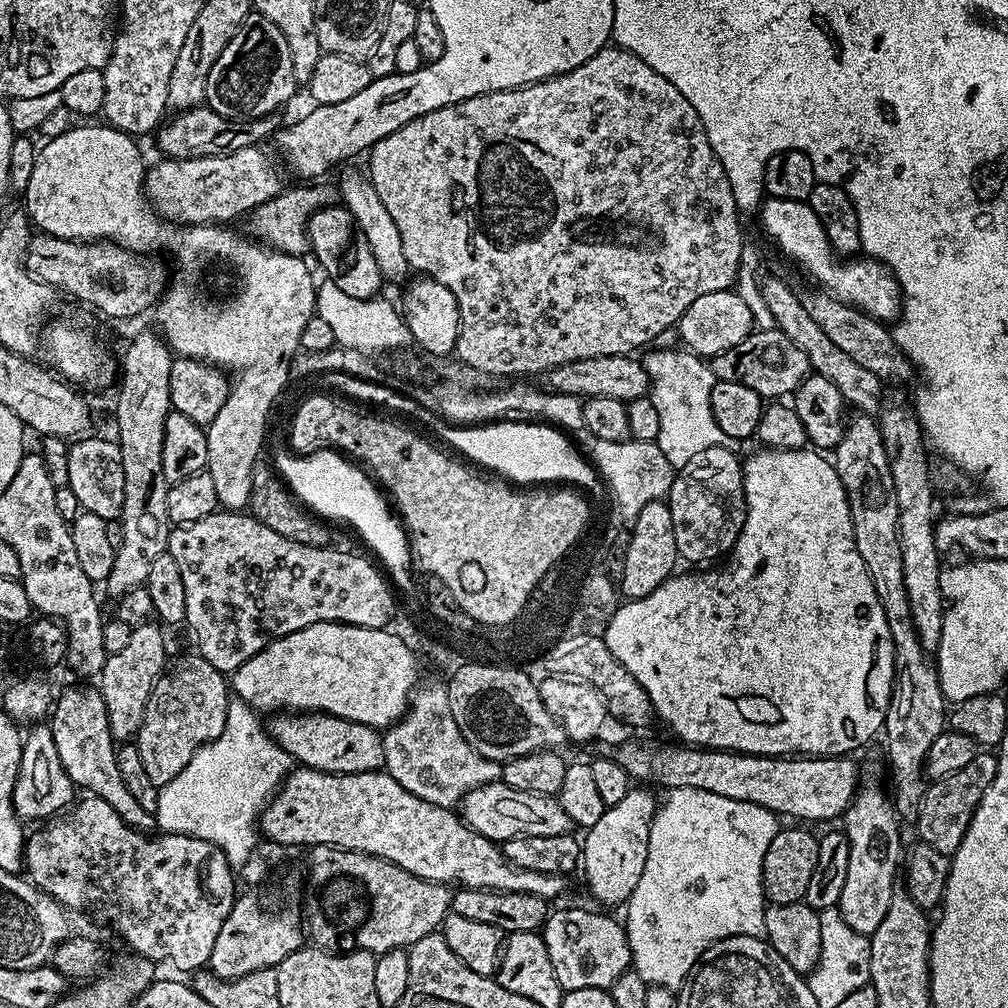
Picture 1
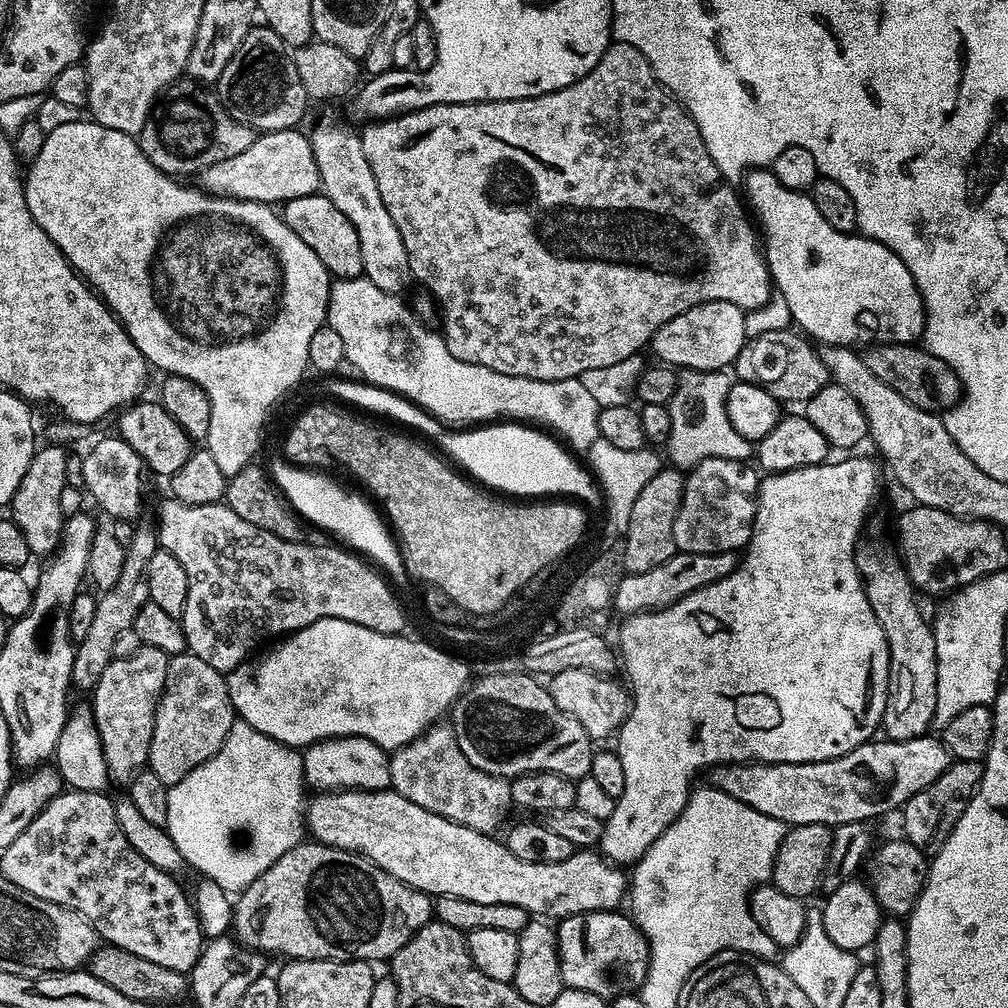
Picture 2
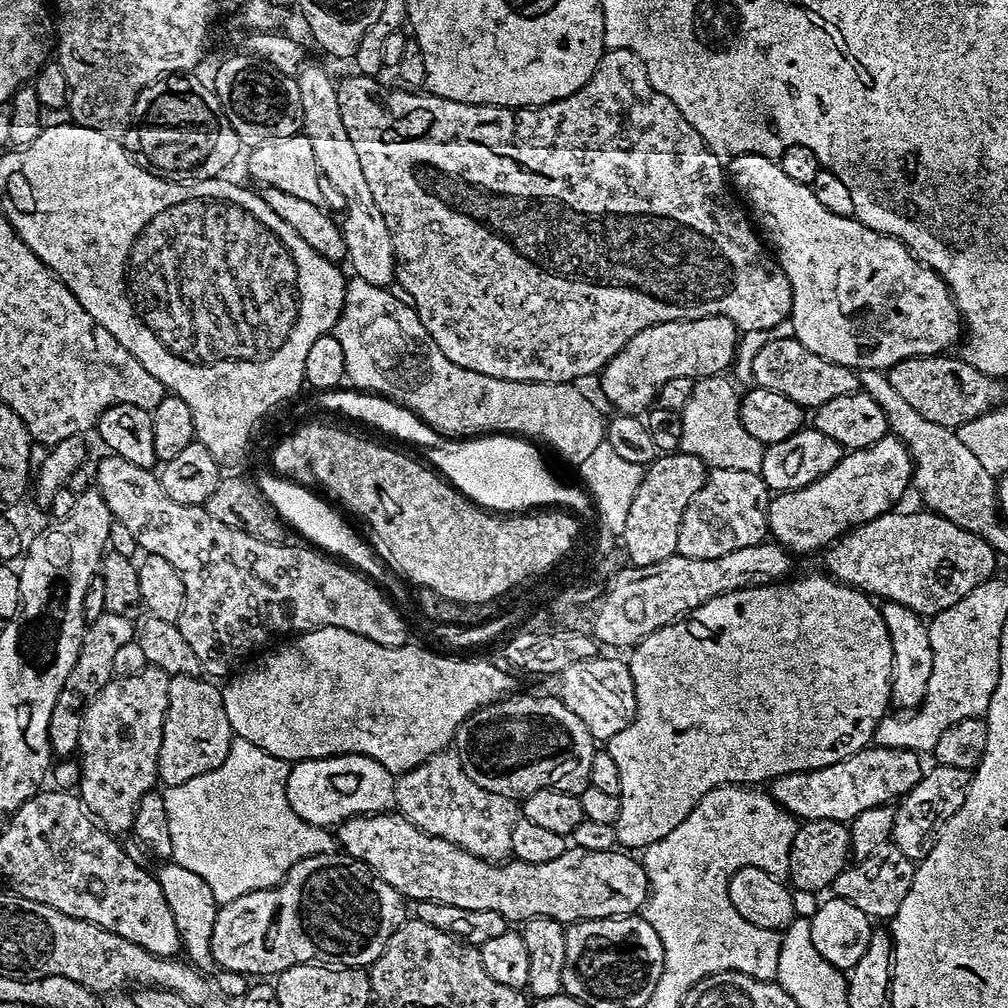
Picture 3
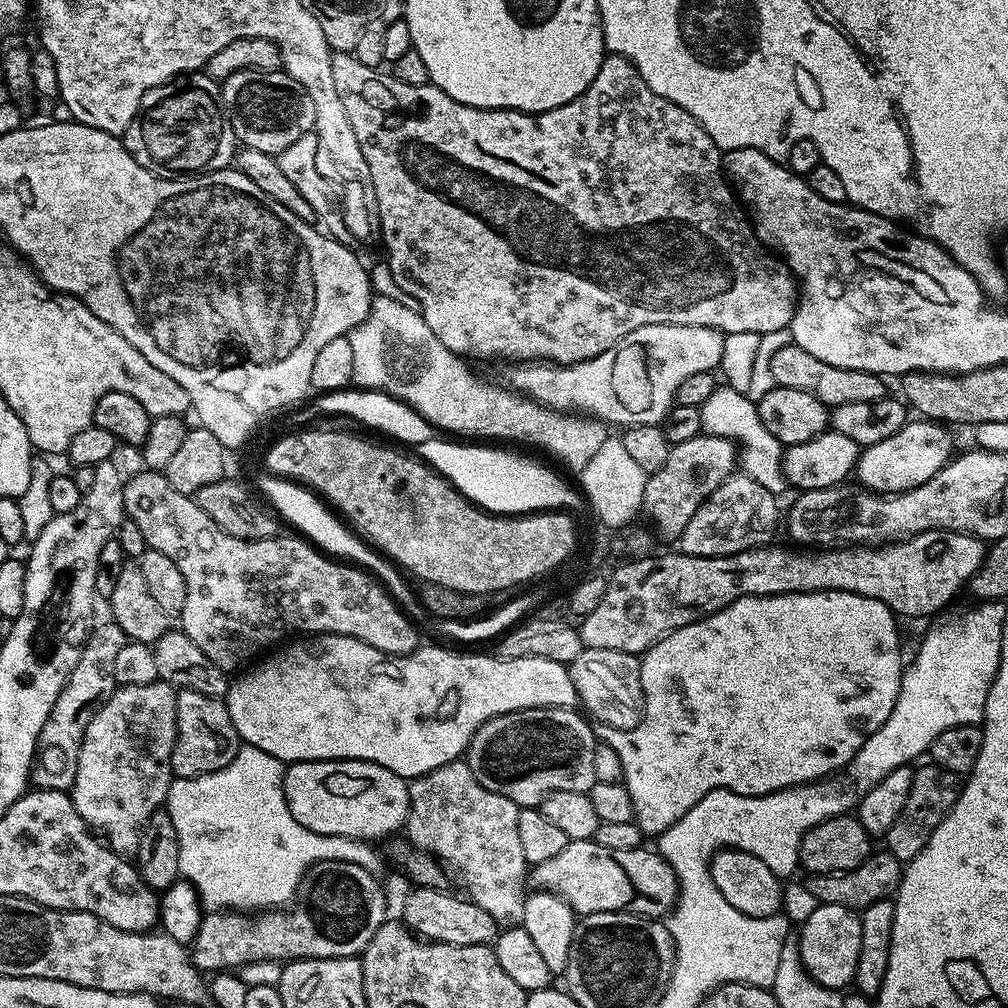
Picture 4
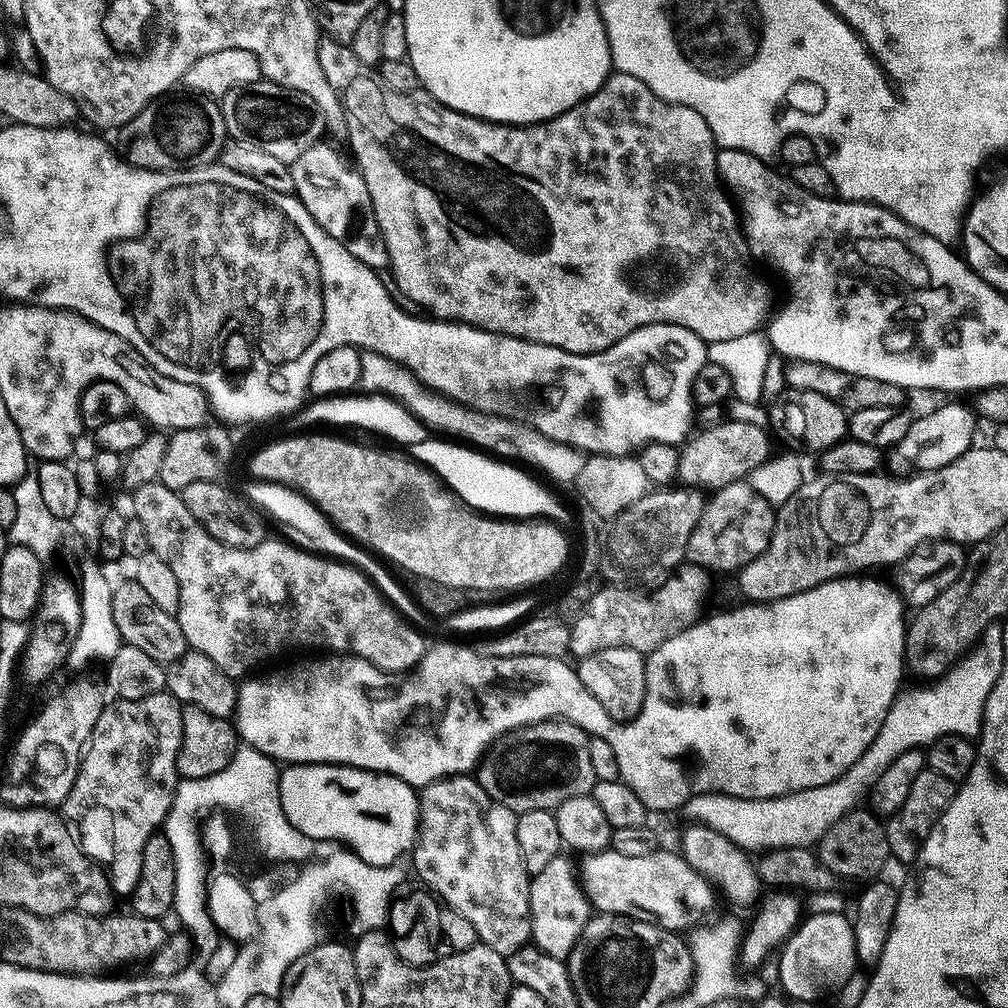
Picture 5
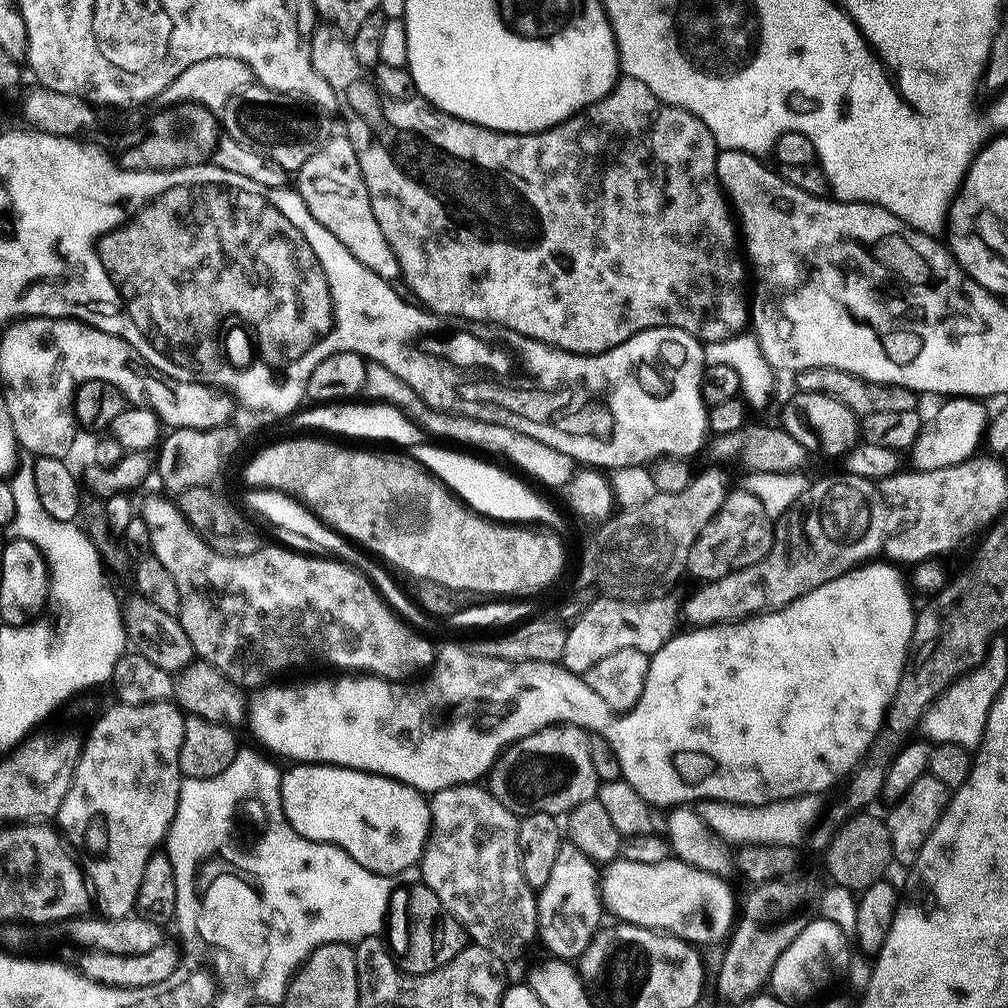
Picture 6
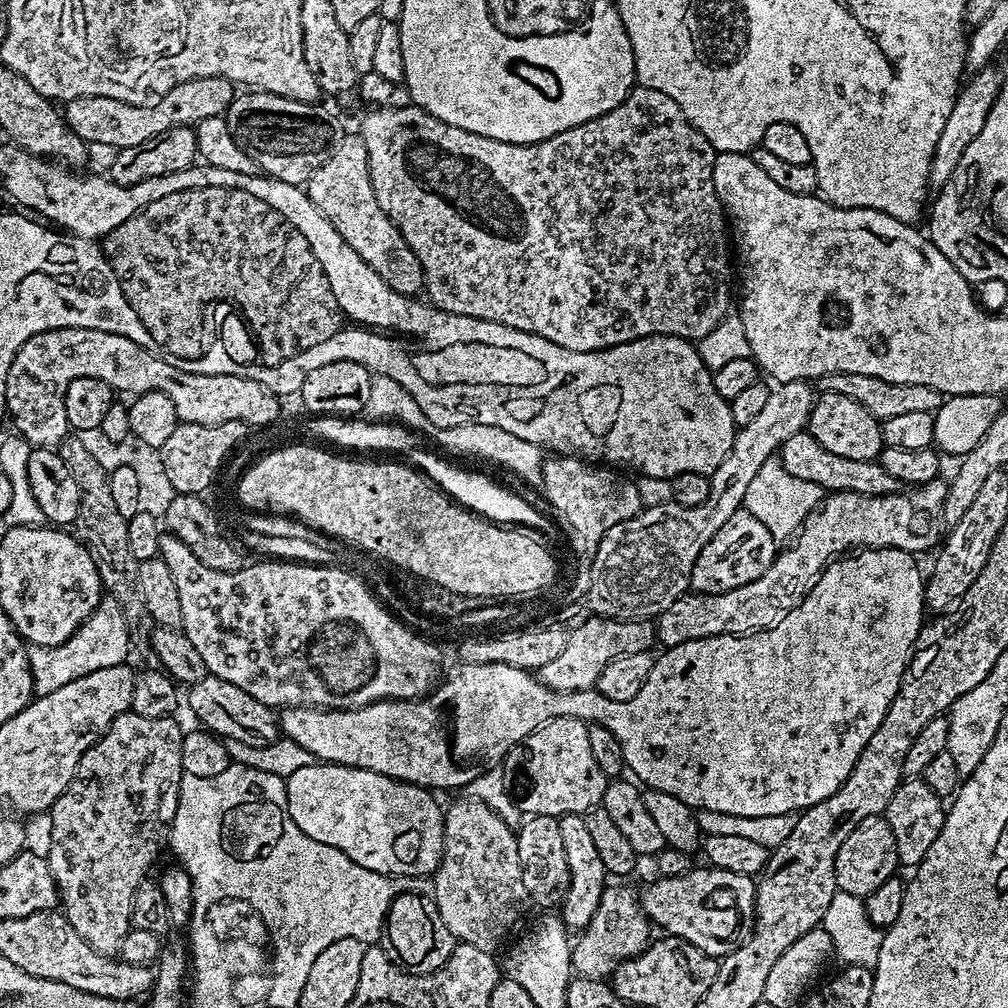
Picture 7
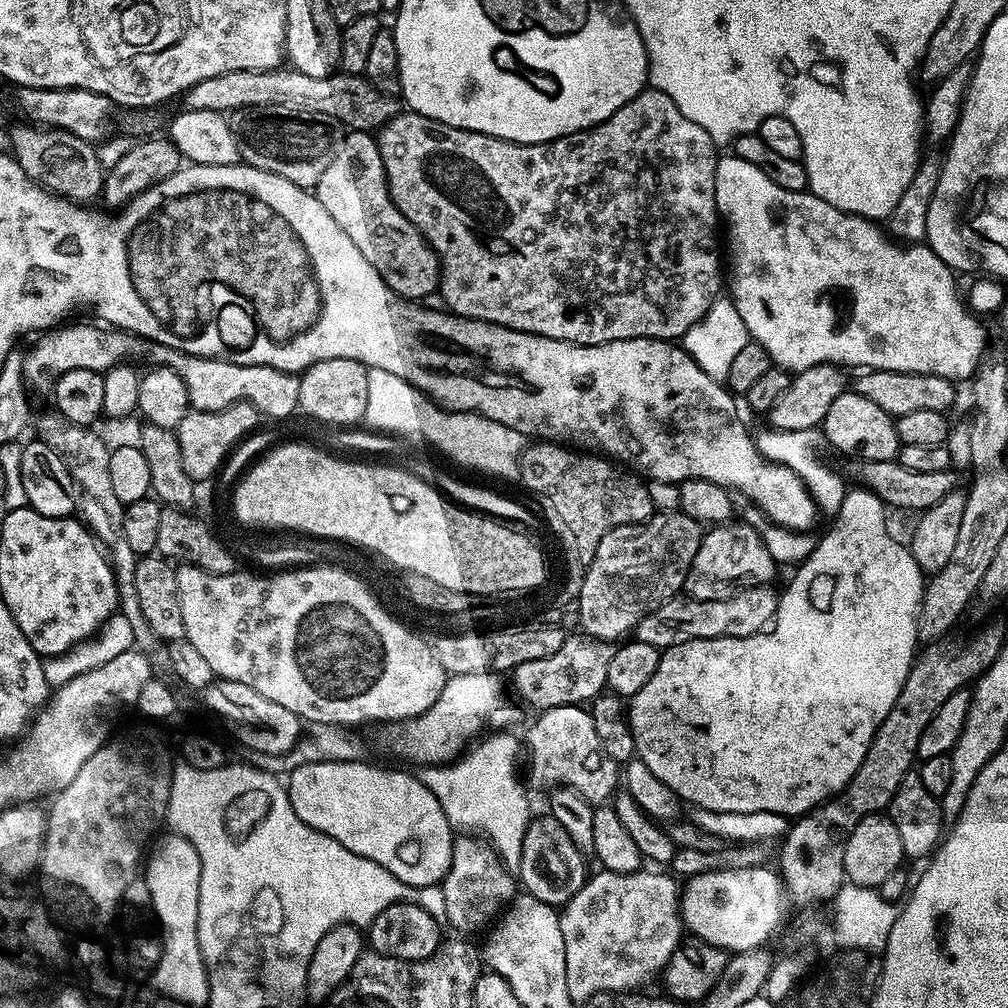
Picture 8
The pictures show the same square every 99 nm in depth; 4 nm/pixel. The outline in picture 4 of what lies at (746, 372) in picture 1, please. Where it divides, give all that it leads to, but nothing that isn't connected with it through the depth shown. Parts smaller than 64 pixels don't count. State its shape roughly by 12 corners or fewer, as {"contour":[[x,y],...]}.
{"contour":[[790,343],[774,353],[775,387],[829,409],[878,402],[885,377],[830,366]]}

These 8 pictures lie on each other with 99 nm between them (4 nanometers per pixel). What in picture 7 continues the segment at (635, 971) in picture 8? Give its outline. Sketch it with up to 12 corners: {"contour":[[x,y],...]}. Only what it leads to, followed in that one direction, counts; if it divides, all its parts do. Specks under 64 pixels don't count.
{"contour":[[605,887],[572,944],[572,970],[604,978],[650,943],[639,899]]}

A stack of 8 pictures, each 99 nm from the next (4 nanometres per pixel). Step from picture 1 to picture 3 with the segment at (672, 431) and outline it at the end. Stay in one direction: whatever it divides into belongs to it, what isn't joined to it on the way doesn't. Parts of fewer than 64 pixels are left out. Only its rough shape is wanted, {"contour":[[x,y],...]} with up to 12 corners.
{"contour":[[704,374],[680,413],[679,451],[746,470],[765,445],[740,417],[737,385]]}

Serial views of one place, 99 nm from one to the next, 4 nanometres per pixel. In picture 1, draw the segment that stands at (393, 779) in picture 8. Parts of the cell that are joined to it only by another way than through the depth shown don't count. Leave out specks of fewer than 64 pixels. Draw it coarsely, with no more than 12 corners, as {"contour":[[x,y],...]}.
{"contour":[[280,714],[272,739],[319,772],[384,768],[375,728],[327,714]]}

